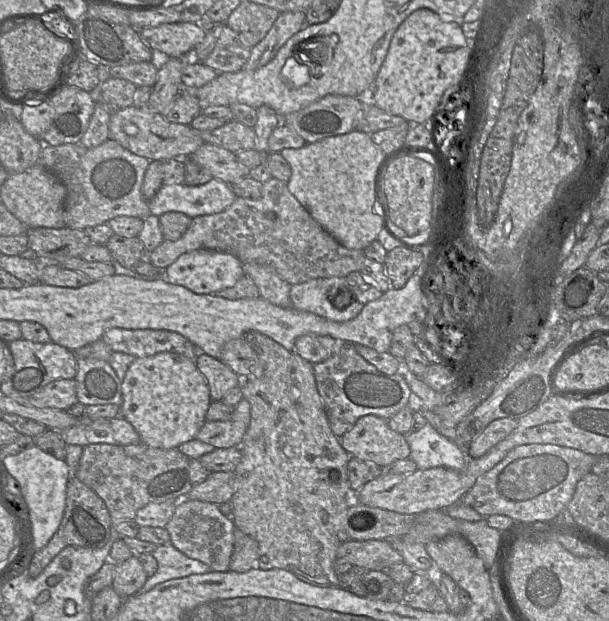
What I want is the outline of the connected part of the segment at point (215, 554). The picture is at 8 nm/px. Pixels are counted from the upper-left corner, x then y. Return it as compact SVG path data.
M183 498L176 503L174 514L165 528L173 546L189 558L203 562L214 572L230 571L236 527L217 504Z

